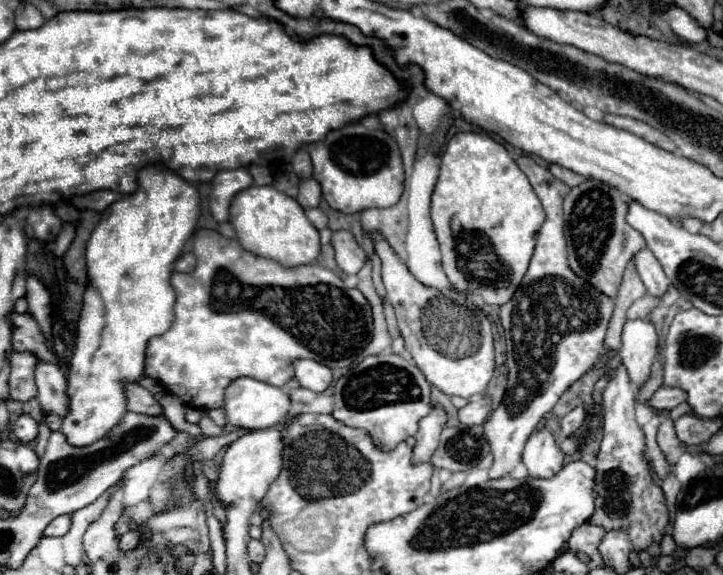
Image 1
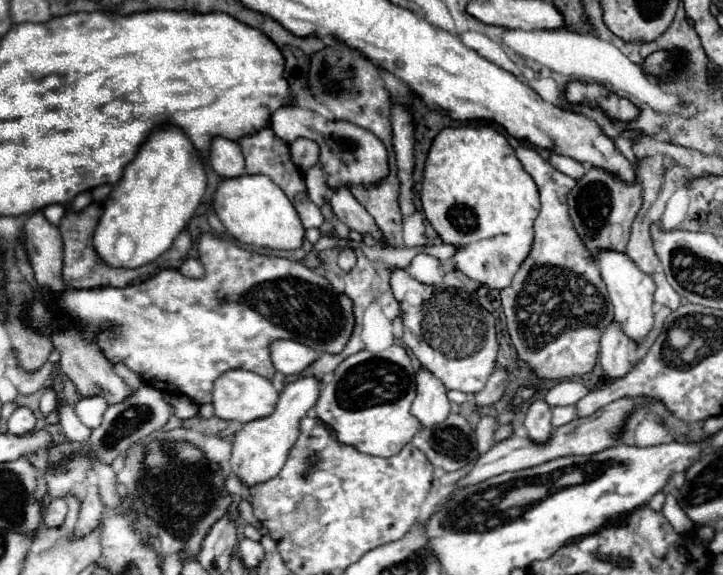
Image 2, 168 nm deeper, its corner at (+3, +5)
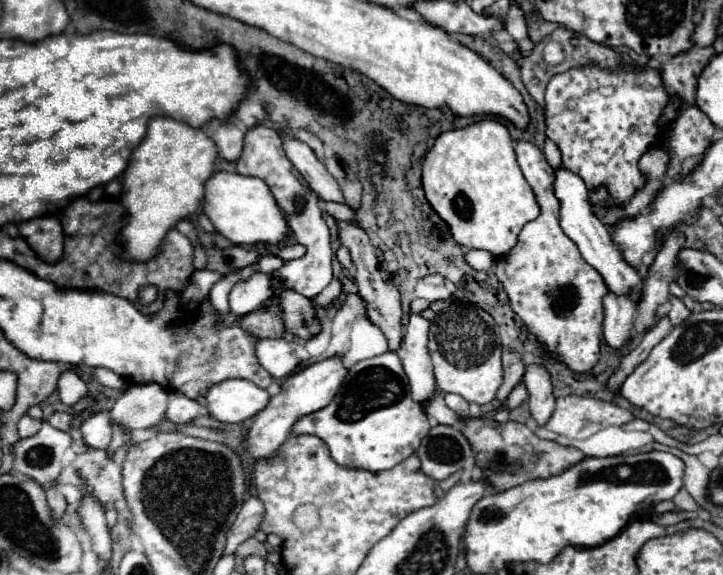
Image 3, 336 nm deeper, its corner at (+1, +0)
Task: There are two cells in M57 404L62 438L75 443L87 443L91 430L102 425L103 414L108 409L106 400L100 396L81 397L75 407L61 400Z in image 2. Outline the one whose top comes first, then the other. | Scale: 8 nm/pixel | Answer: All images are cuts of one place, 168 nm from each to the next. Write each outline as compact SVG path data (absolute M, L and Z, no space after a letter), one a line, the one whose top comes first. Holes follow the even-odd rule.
M93 396L91 398L83 398L75 404L76 415L82 421L84 426L94 430L102 425L103 414L108 409L106 400L100 396Z
M58 400L57 414L61 426L62 438L75 443L87 443L91 436L91 430L82 424L76 415L75 407Z

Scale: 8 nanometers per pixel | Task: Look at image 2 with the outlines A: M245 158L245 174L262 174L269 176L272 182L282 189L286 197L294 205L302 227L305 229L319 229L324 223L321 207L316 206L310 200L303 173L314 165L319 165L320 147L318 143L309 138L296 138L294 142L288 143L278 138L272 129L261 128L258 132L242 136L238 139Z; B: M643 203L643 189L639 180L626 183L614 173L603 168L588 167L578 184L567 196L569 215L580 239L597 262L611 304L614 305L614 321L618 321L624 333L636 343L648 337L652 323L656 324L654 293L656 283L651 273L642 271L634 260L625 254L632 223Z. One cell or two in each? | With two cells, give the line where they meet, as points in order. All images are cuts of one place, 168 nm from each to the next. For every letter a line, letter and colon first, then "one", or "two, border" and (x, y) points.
A: two, border (290, 143), (291, 160), (302, 173)
B: two, border (624, 252), (612, 248), (598, 248), (592, 254)

